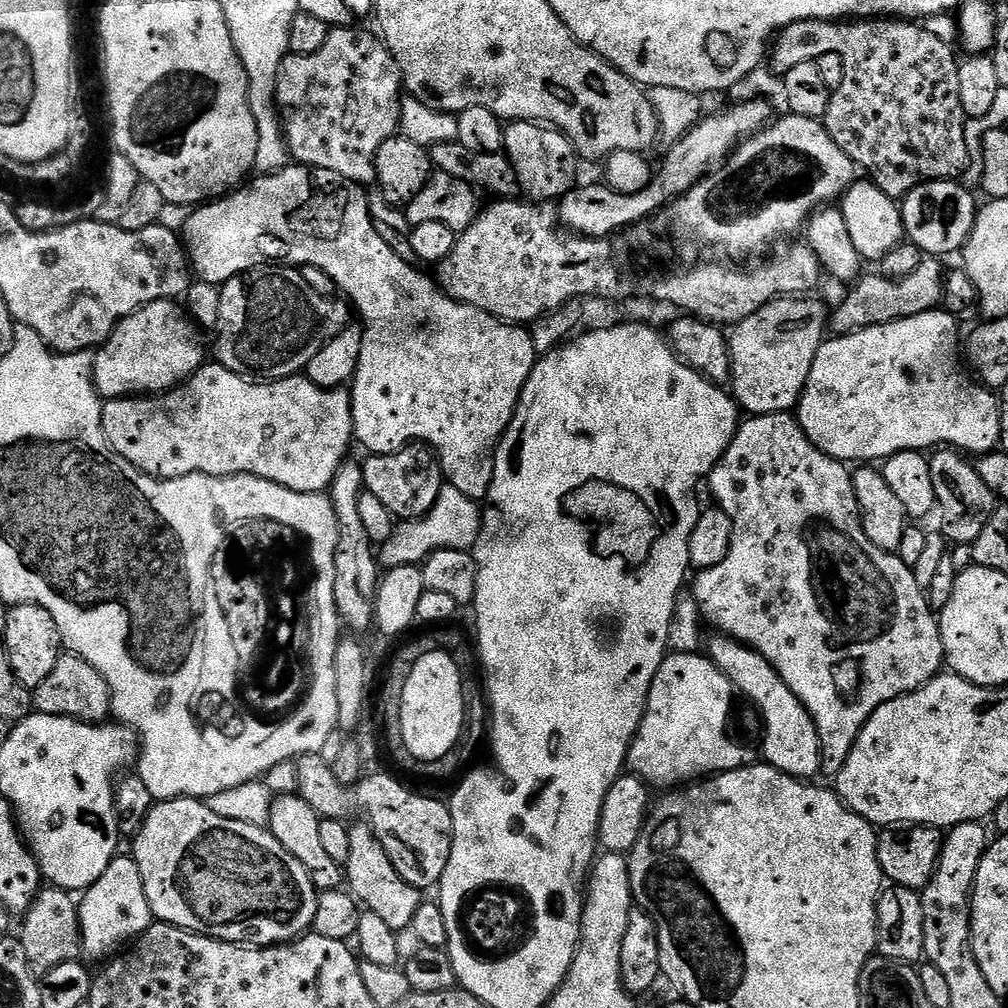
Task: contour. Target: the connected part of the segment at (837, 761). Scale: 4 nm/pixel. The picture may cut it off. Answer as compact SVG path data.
M795 415L752 416L745 424L743 421L737 427L736 436L725 450L724 456L712 469L710 483L712 496L716 499L713 501L728 515L732 523L732 541L730 550L726 558L722 558L722 562L695 573L696 585L691 585L690 591L696 597L703 623L709 629L716 628L712 630L717 633L737 640L744 647L753 648L758 654L762 654L762 658L766 658L766 662L770 662L770 666L782 678L782 682L786 682L788 689L800 699L804 709L811 714L820 739L820 767L823 775L828 775L828 778L835 777L836 773L842 770L858 734L864 729L874 710L878 710L878 706L894 698L905 696L907 692L924 687L945 667L937 613L928 603L925 589L920 587L915 571L909 564L900 559L899 555L883 552L866 538L856 511L856 491L852 485L849 465L827 456L816 448L800 428Z

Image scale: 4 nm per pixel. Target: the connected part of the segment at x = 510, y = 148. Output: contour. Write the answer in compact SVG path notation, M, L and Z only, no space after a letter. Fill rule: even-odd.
M530 120L509 123L504 131L504 152L514 166L519 191L529 201L556 202L577 187L581 157L567 136L551 126Z

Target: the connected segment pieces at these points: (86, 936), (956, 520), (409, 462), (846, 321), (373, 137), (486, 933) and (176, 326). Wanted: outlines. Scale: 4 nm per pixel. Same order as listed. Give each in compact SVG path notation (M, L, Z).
M117 855L110 862L106 874L86 889L82 899L78 904L80 943L83 955L88 955L92 960L103 961L111 957L117 950L139 938L154 923L150 902L146 902L146 890L142 886L142 874L131 855Z
M936 450L931 453L928 465L930 466L930 478L934 482L934 494L936 495L936 508L938 516L944 519L943 535L947 537L953 545L966 544L971 546L982 534L982 526L992 517L992 509L997 507L998 500L990 486L976 472L975 463L971 459L963 460L964 457L956 450Z
M405 446L394 454L368 454L365 457L362 460L364 491L374 494L374 498L378 498L378 502L401 521L419 520L431 511L446 486L439 459L427 447Z
M926 258L918 266L918 270L914 270L914 274L910 274L902 280L890 280L886 276L873 274L873 276L865 275L862 279L851 285L852 288L848 292L848 297L841 302L836 308L836 313L831 313L830 328L836 334L859 332L860 329L882 326L884 323L898 322L900 319L912 318L915 315L932 309L941 307L941 300L945 293L945 281L940 281L940 264L941 261L936 258Z
M356 26L333 28L330 38L326 38L326 46L322 46L322 50L318 50L318 54L310 54L309 56L289 54L284 60L284 65L280 68L280 77L276 79L276 106L280 113L284 138L288 142L288 151L295 163L308 164L311 168L321 168L322 170L334 170L334 174L342 174L342 178L346 178L352 184L372 186L376 183L376 155L386 141L400 132L402 81L400 67L396 64L392 52L385 46L383 39L376 34L371 36L368 32L359 32L358 28Z
M484 880L484 884L476 884L476 888L468 888L460 896L460 908L456 908L460 944L464 944L464 952L476 964L485 966L516 960L536 940L536 919L536 900L528 900L524 884L512 884L512 880Z
M159 300L153 304L144 305L133 316L123 320L95 353L92 379L96 382L97 392L101 397L119 400L121 396L159 394L179 388L198 371L206 360L203 350L200 349L200 340L196 337L196 332L198 333L197 325L177 301Z

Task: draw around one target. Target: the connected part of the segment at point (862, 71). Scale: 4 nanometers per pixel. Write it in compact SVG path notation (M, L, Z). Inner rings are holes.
M856 18L851 22L839 20L799 20L790 26L780 29L774 40L774 48L780 52L804 52L800 54L819 54L821 52L837 52L842 58L842 66L846 66L846 78L842 78L842 86L832 92L832 100L828 103L826 114L822 118L824 129L842 146L842 150L852 159L857 169L868 171L867 179L882 189L891 200L903 201L920 184L928 180L956 180L969 171L968 165L968 128L966 117L962 110L962 97L958 90L958 70L960 60L955 56L953 45L942 42L942 38L934 38L927 27L920 28L916 22L904 18Z

